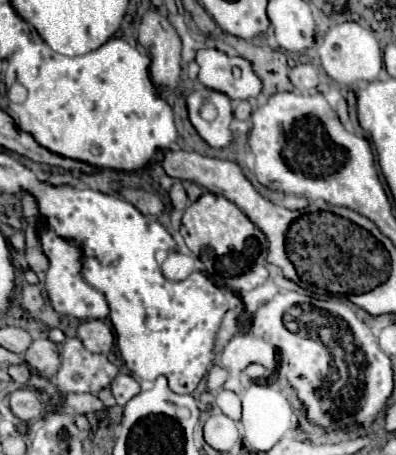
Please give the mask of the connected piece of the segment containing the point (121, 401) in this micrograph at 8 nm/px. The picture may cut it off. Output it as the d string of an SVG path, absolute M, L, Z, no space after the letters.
M119 374L111 382L111 394L119 406L125 406L139 392L141 392L141 388L131 374Z

